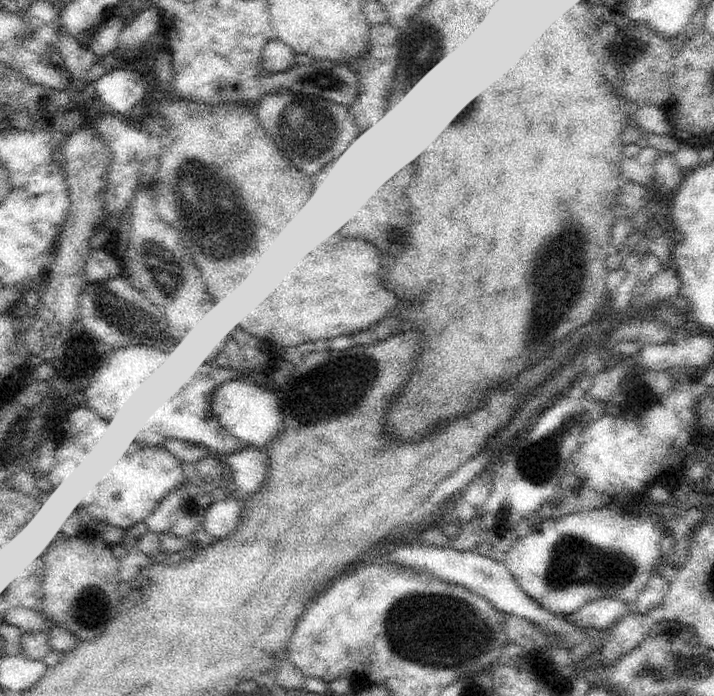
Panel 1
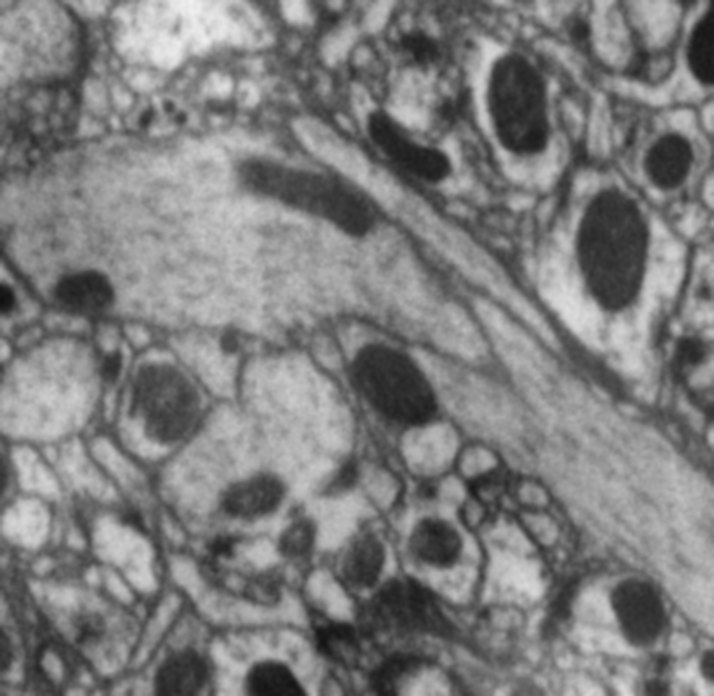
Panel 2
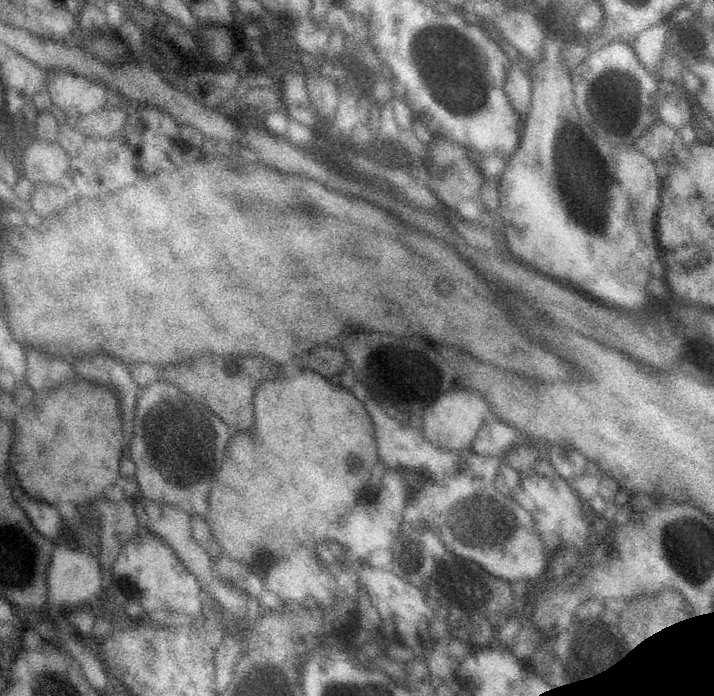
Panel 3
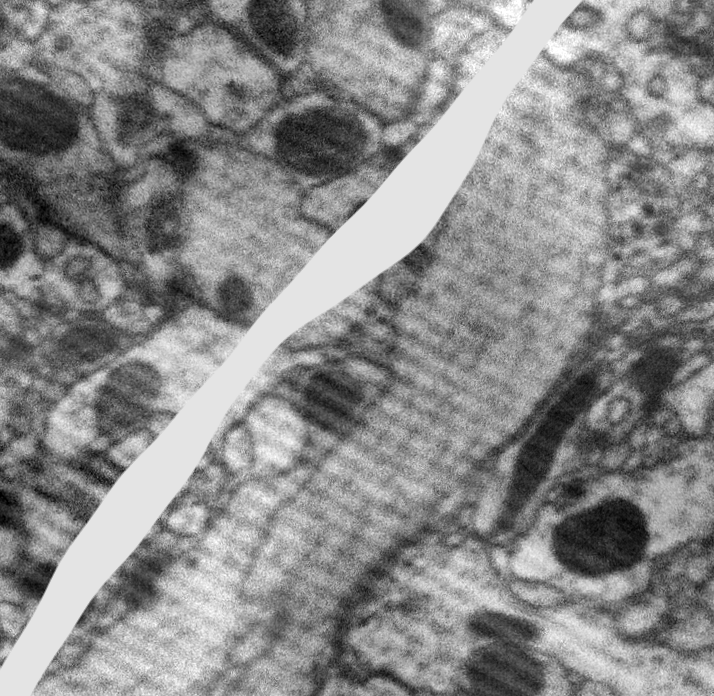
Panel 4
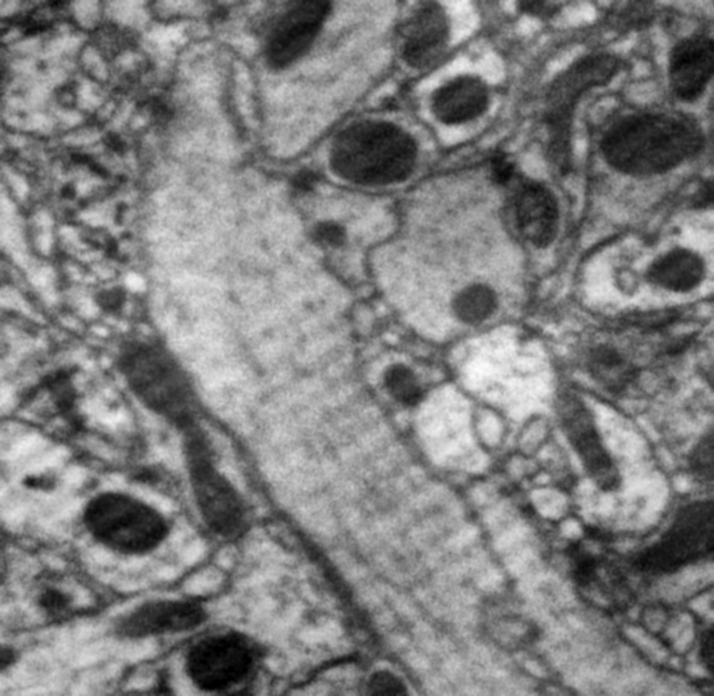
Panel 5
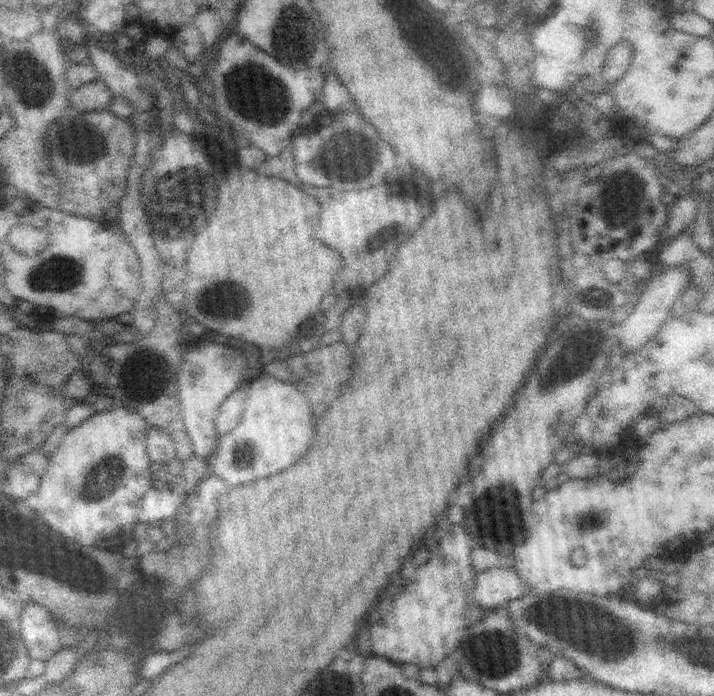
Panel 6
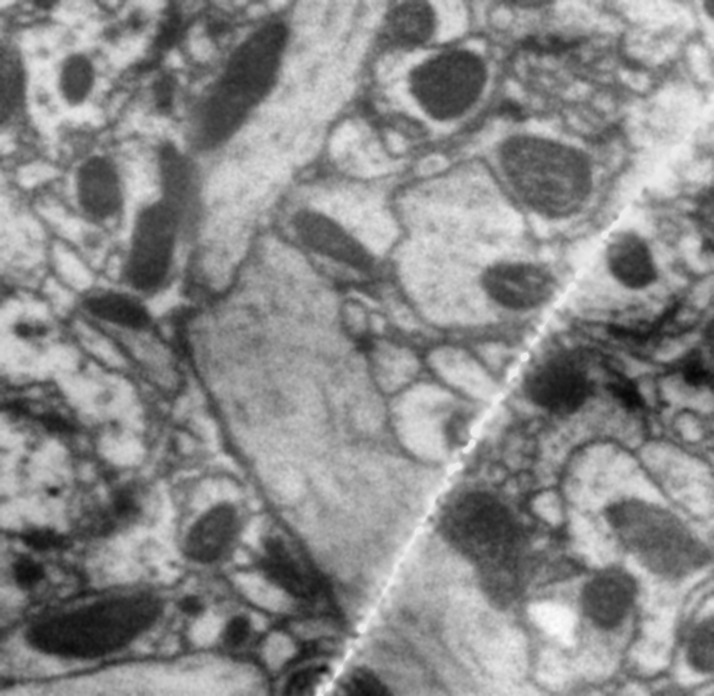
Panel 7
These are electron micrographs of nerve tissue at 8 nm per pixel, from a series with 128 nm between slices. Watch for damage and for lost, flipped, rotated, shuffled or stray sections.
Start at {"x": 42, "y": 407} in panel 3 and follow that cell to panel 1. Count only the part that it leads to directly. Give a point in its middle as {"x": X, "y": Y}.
{"x": 314, "y": 12}

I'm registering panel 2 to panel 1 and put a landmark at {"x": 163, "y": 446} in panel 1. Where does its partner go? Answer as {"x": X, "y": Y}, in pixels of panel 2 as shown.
{"x": 471, "y": 538}

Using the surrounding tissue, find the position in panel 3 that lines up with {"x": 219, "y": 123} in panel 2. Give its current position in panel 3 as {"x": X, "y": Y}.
{"x": 172, "y": 159}

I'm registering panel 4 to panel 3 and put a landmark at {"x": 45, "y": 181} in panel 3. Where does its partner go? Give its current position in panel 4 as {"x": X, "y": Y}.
{"x": 638, "y": 127}

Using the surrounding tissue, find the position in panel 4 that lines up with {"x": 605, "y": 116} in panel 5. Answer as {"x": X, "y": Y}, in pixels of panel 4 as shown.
{"x": 74, "y": 89}

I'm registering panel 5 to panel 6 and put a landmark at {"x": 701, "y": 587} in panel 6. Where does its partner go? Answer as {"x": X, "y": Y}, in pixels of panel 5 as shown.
{"x": 12, "y": 587}

